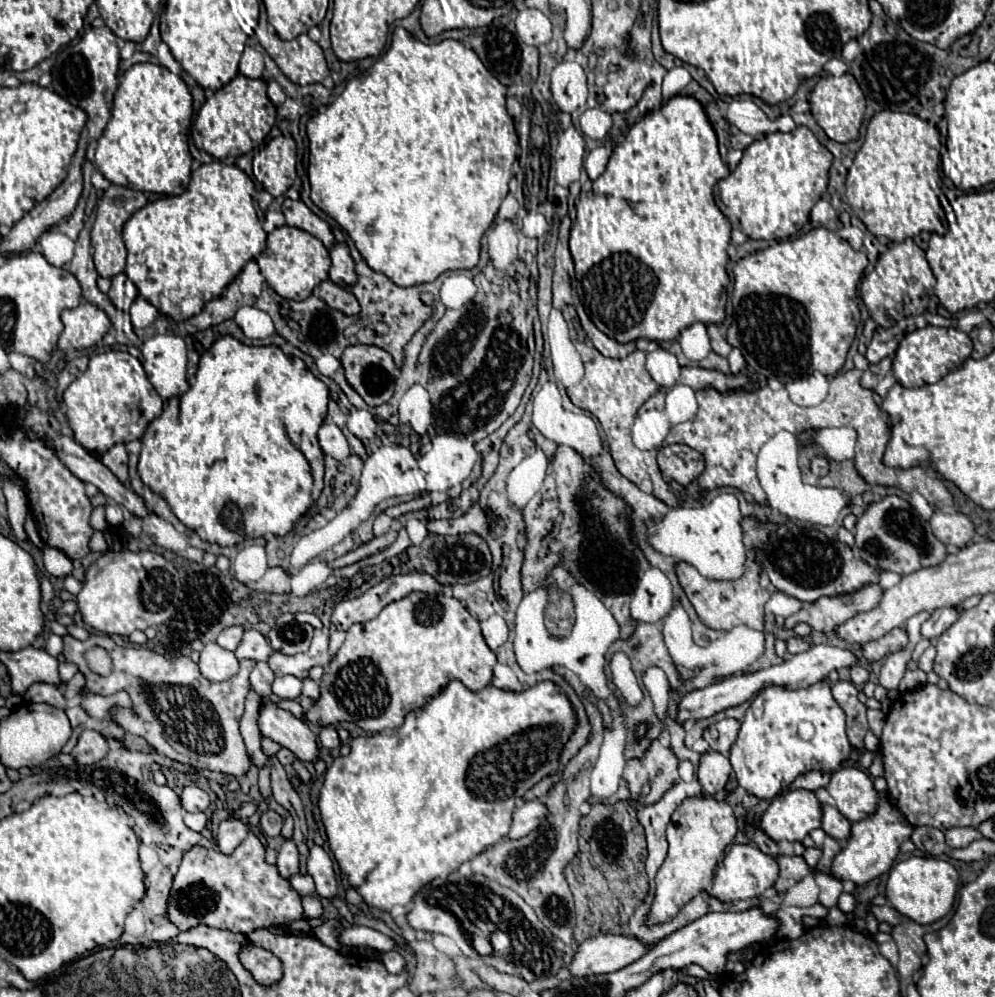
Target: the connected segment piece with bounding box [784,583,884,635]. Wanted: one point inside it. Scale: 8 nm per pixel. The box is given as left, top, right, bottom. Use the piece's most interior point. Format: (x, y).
(825, 615)

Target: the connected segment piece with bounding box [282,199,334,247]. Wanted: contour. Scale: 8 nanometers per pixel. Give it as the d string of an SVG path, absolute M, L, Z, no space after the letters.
M284 199L284 217L286 223L292 227L298 227L310 235L314 235L316 239L320 239L326 247L334 245L334 235L328 227L326 221L322 221L318 215L314 215L302 201L292 201L292 199Z

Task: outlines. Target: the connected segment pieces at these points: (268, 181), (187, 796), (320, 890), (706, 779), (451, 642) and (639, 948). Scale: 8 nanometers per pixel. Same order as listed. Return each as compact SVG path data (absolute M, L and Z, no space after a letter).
M279 136L271 139L255 154L252 173L272 197L278 197L297 176L296 161L295 141L291 137Z
M196 785L184 787L184 791L180 795L180 801L182 801L182 807L186 811L206 811L208 805L210 805L210 799L208 799L206 791L202 791Z
M318 845L310 847L306 867L308 867L308 875L316 883L316 893L320 897L334 897L336 895L336 875L334 875L332 859L328 857L328 853Z
M704 753L698 767L698 781L706 795L716 797L716 801L724 801L728 779L732 777L730 761L720 753Z
M414 591L400 601L386 605L376 619L352 625L346 631L340 651L334 655L322 677L320 697L306 711L306 719L320 727L352 721L370 733L396 729L404 723L406 713L430 703L432 697L438 695L452 679L462 681L470 691L488 687L494 663L496 655L488 649L488 645L484 645L478 619L472 617L458 599Z
M598 935L580 943L568 969L574 977L614 973L646 953L646 945L626 935Z

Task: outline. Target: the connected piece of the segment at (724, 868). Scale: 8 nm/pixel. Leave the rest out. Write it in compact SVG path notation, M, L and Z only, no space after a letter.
M734 843L726 853L726 859L716 867L714 883L708 893L726 903L738 901L738 899L752 899L752 897L760 897L768 887L772 887L776 879L778 879L776 857L762 853L756 845L750 845L750 843L744 843L744 845Z

